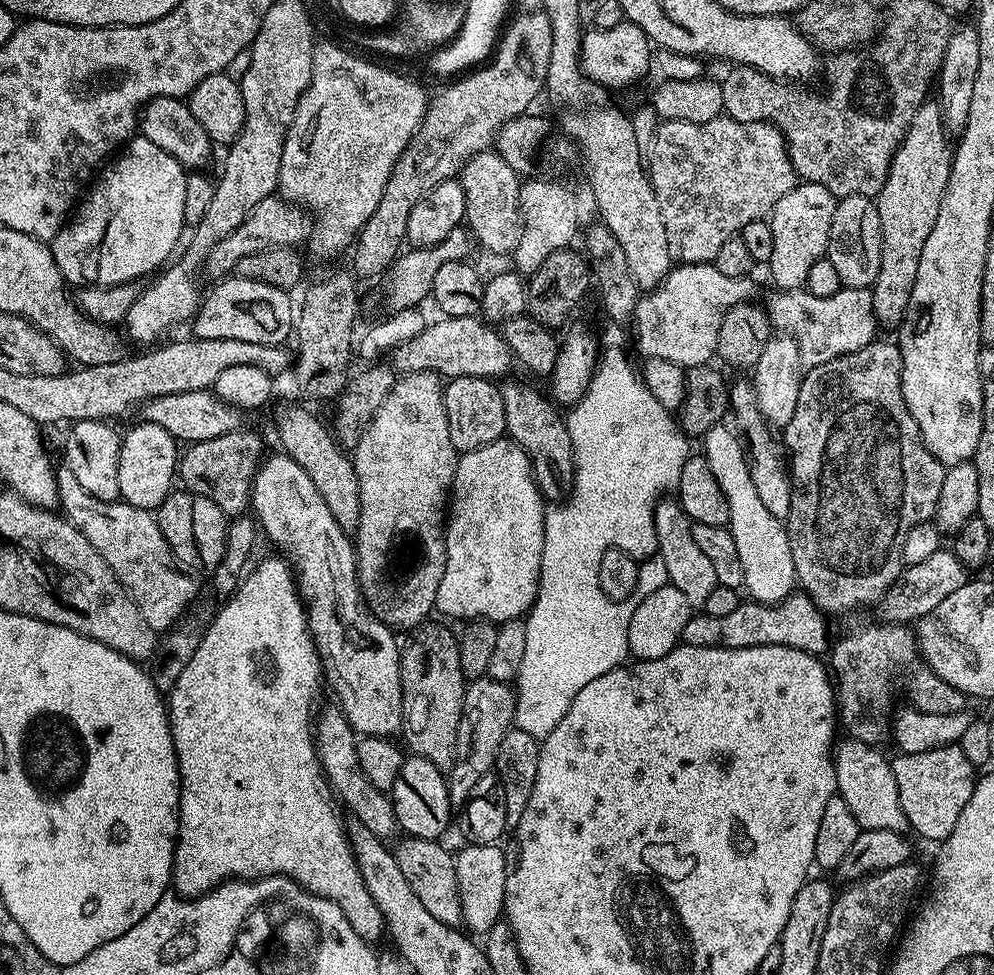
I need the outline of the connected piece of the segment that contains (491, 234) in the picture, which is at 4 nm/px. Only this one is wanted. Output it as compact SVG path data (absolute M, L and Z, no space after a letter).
M489 150L479 152L477 156L472 156L464 161L464 167L458 173L458 179L462 190L466 194L466 217L467 227L470 229L475 243L480 244L488 252L493 252L496 256L507 257L518 246L520 238L520 207L518 206L518 194L520 193L521 177L517 176L510 166L506 166L504 159L500 157L499 152Z

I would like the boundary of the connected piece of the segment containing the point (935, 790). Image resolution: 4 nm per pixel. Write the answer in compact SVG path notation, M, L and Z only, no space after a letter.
M947 744L945 748L926 750L922 754L896 754L896 757L891 757L890 763L894 782L898 782L898 802L902 802L902 814L906 814L909 829L913 833L916 831L924 840L942 842L950 830L954 830L954 822L958 822L966 802L970 802L970 794L974 794L978 772L970 758L966 758L956 744Z

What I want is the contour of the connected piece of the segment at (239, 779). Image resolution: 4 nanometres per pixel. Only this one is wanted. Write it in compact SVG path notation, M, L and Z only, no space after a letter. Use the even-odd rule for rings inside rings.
M276 556L262 561L256 569L253 567L241 579L236 591L221 603L224 605L218 608L211 624L205 628L198 650L194 650L190 662L186 662L186 670L182 670L182 675L178 677L178 682L173 686L166 700L176 761L180 767L180 834L176 838L171 887L185 898L195 898L204 896L219 884L227 884L233 878L261 880L264 876L287 876L306 891L326 898L340 907L342 914L346 914L346 922L354 926L354 934L358 934L358 938L376 942L376 939L380 935L384 936L386 932L384 915L382 910L378 910L374 898L370 898L370 890L366 890L366 882L362 882L358 862L352 853L352 843L348 840L346 820L340 817L341 809L338 807L336 797L332 795L328 779L324 777L320 755L316 752L313 720L314 713L317 711L316 699L320 696L320 684L322 688L322 681L325 679L324 666L320 662L316 643L312 641L308 629L308 614L304 601L300 598L300 589L296 586L296 577L287 559ZM268 663L272 663L272 676L267 676L260 669L260 664Z

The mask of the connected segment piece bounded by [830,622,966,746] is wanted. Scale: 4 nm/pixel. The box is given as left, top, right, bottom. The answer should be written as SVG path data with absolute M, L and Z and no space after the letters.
M879 623L846 633L830 648L830 668L834 673L839 723L843 731L844 728L848 731L845 733L851 739L873 746L879 745L879 740L883 736L885 739L889 731L888 699L896 688L899 676L904 676L907 703L920 712L963 712L966 708L964 693L950 686L950 682L938 678L931 666L924 663L924 657L918 651L917 633L911 627Z

